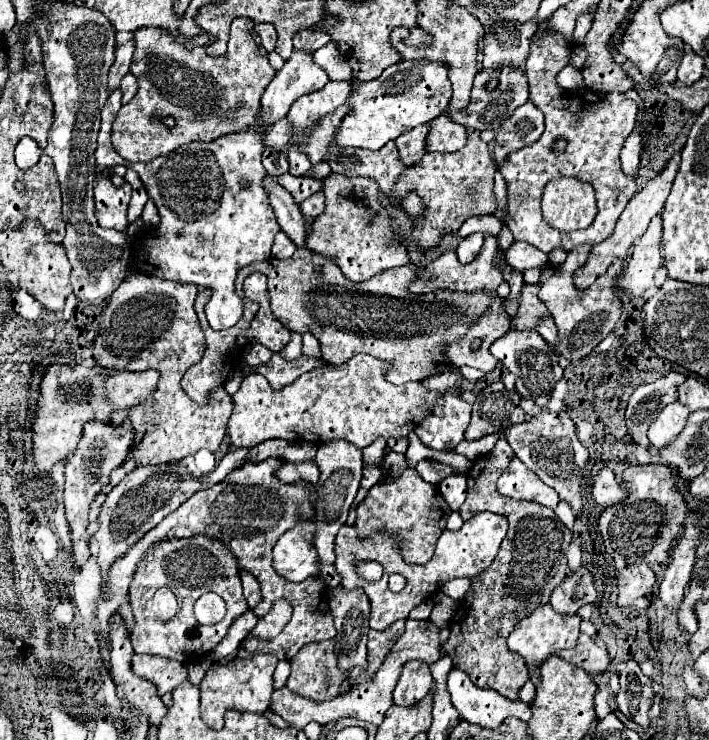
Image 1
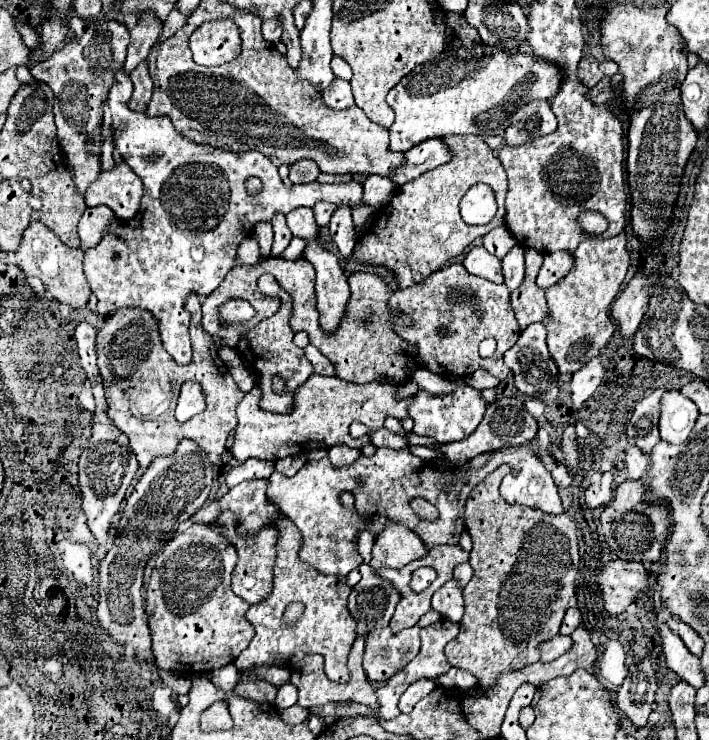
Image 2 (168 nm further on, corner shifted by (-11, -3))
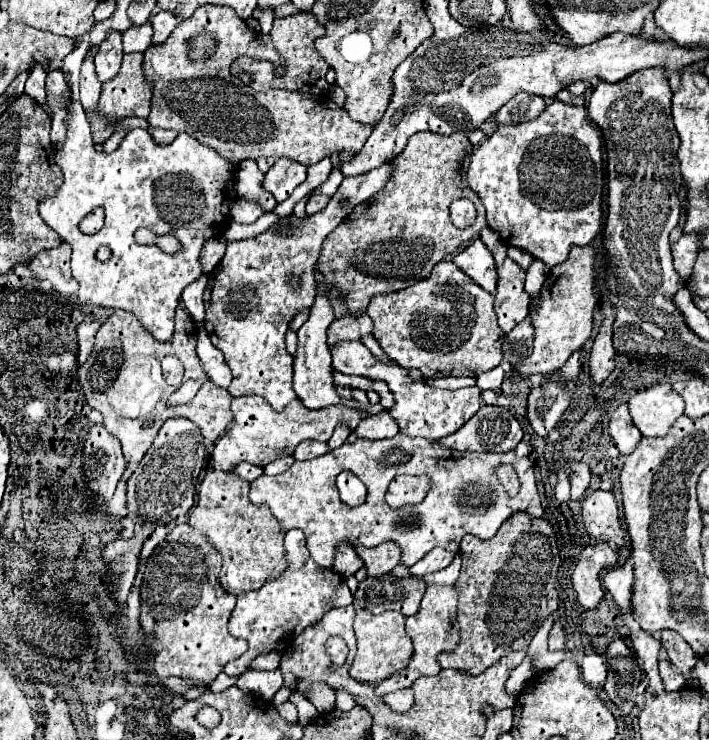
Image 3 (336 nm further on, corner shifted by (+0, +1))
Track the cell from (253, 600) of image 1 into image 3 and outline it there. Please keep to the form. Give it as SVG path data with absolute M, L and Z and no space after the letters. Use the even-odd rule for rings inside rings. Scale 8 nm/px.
M207 471L201 489L197 493L197 503L189 513L189 525L201 531L209 543L223 555L221 567L221 587L231 595L241 595L245 591L261 589L263 583L285 569L285 549L283 535L285 529L277 523L267 507L257 507L249 501L249 483L237 475Z

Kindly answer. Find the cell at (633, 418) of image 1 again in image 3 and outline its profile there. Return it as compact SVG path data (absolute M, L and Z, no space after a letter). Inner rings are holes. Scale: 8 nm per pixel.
M621 403L613 411L613 415L609 419L609 435L613 437L621 455L629 455L637 447L637 443L641 439L641 431L635 427L635 423L631 419L629 403Z

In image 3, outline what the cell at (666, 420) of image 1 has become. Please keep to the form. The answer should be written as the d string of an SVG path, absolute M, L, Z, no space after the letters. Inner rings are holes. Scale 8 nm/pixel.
M661 383L631 397L629 411L645 437L665 437L683 415L683 399L669 383Z

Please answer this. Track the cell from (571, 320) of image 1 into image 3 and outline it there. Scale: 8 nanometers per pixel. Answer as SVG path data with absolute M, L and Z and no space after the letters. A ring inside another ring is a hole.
M593 243L585 247L573 245L567 261L549 269L547 279L539 293L539 305L535 305L535 309L529 315L535 329L535 347L531 357L527 357L525 363L517 367L517 373L521 375L553 373L561 369L565 361L571 357L571 353L581 349L583 343L591 337L593 309L597 305L597 297L593 293L595 259L597 259L597 247Z

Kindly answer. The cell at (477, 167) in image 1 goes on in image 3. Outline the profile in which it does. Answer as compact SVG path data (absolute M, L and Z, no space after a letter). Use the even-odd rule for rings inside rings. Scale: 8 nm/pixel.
M457 131L453 135L415 133L405 151L393 159L393 179L367 203L365 215L353 209L345 223L341 223L323 243L319 255L319 271L325 283L337 285L347 299L349 313L363 311L371 297L379 293L393 293L411 287L419 279L429 277L431 269L461 243L477 237L487 227L485 207L481 197L465 185L465 171L473 145L467 135ZM457 197L467 197L477 207L477 221L467 229L457 229L449 219L449 205Z

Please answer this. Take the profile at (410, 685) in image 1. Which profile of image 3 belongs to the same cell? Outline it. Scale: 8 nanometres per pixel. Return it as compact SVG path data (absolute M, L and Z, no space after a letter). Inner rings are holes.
M405 687L405 689L388 693L383 697L383 700L391 710L404 713L413 705L413 691L409 687Z

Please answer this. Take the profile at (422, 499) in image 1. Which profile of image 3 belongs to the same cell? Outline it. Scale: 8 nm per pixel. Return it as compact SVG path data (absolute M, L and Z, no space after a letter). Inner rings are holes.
M385 541L377 547L357 545L355 551L363 559L363 563L367 567L367 575L373 575L373 577L389 573L401 559L401 549L393 541Z

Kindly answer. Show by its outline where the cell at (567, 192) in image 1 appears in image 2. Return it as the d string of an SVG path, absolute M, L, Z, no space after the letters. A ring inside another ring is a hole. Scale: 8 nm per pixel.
M594 211L582 213L578 221L580 221L582 229L584 229L586 233L590 233L590 235L602 235L602 233L606 231L606 227L608 227L606 219L604 219L600 213L594 213Z

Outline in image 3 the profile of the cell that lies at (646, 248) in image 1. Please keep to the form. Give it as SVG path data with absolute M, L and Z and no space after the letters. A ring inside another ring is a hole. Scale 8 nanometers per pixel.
M615 315L605 317L605 321L603 321L603 325L595 337L593 349L591 349L589 365L591 365L591 377L595 379L595 383L601 383L615 367L615 363L613 363L615 349L613 349L613 341L611 341L613 321L615 321Z

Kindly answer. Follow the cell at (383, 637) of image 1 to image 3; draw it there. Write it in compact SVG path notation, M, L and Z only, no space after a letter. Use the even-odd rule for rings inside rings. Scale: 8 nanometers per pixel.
M365 609L357 611L355 623L355 637L357 637L357 655L355 661L349 669L349 675L353 675L353 679L363 681L363 683L379 683L383 679L387 679L389 675L401 671L401 667L405 667L413 655L413 641L411 637L405 633L405 615L399 611L385 611L381 615L373 615Z

